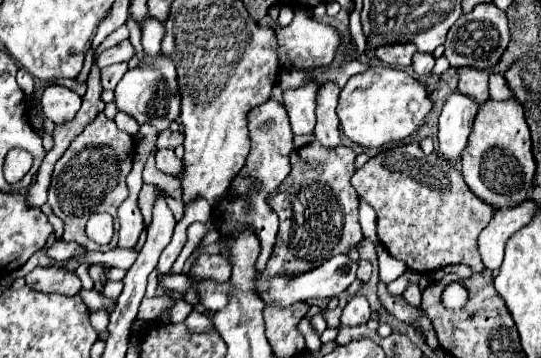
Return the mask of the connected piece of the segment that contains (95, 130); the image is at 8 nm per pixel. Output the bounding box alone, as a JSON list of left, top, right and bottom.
[48,113,134,251]

